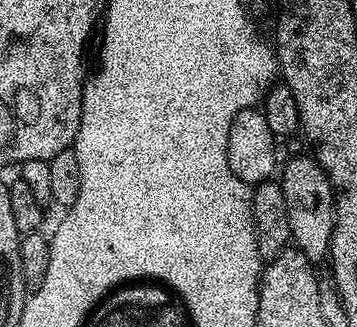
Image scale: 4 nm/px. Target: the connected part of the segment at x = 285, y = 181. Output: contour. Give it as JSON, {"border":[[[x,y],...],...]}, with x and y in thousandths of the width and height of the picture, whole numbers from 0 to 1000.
{"border":[[[871,474],[821,477],[804,492],[796,541],[779,550],[801,606],[801,654],[812,667],[812,716],[826,755],[857,792],[894,801],[922,780],[930,755],[930,694],[941,676],[941,630],[930,560],[902,508]]]}

